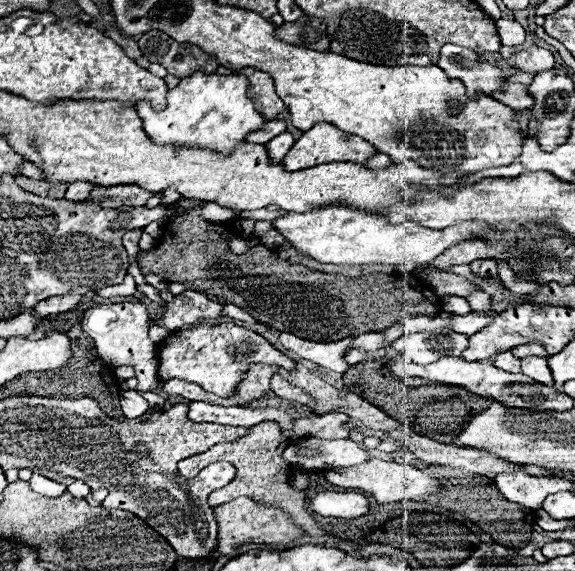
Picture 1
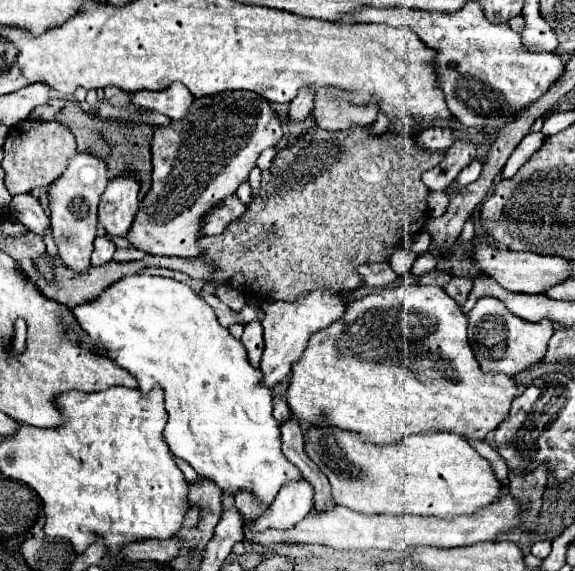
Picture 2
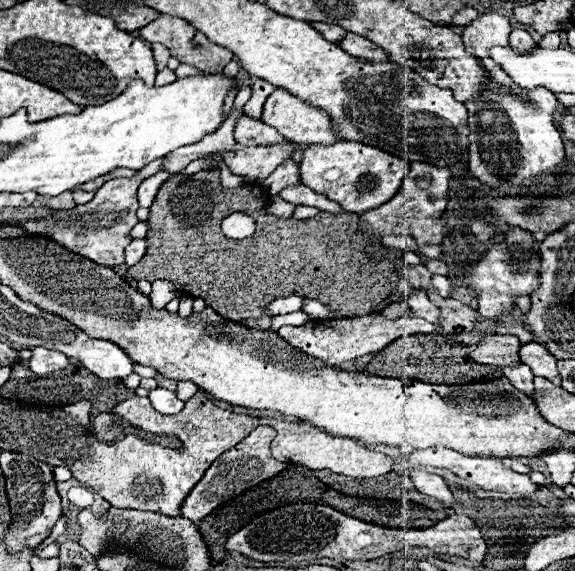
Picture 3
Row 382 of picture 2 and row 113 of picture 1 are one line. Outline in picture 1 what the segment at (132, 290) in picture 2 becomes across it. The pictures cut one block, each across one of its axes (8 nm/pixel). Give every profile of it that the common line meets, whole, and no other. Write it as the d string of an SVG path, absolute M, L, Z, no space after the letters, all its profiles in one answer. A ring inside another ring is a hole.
M194 72L192 76L182 78L174 90L168 90L168 106L162 112L154 112L148 102L140 102L136 110L154 144L208 148L220 154L230 154L250 132L256 132L266 124L264 116L254 108L254 102L246 92L248 80L242 76Z

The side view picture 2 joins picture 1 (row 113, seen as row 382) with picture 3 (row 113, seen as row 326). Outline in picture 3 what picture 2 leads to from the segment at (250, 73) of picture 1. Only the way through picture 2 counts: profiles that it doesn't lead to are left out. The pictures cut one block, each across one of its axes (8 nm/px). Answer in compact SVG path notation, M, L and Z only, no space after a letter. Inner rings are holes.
M276 88L266 104L264 104L264 112L262 112L262 120L270 126L274 126L282 136L286 136L286 140L290 142L298 142L298 144L334 144L338 142L338 136L330 130L330 118L326 112L312 108L308 104L304 104L302 100L298 100L296 96L288 94L284 88Z

